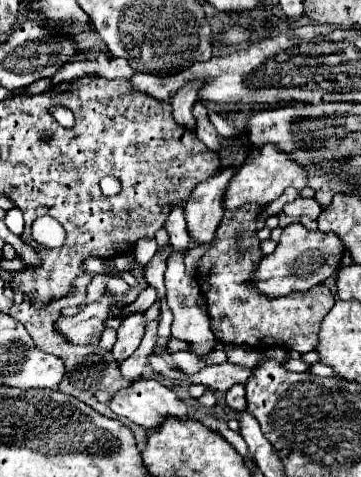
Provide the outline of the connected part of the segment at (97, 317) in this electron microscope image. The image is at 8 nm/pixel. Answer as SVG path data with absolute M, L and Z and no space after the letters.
M104 294L98 302L80 308L80 312L72 318L58 318L54 328L66 338L70 344L86 346L96 344L104 330L104 320L108 318L110 304L114 304L112 294Z

